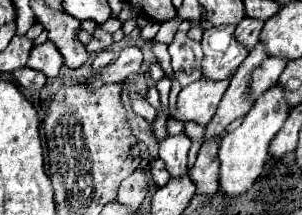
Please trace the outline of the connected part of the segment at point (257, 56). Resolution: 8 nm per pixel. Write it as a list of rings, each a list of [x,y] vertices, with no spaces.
[[[262,42],[248,54],[248,58],[242,62],[242,66],[236,70],[236,74],[232,76],[230,80],[230,86],[228,90],[224,92],[220,104],[218,104],[218,110],[214,114],[214,118],[206,124],[204,128],[204,142],[212,140],[212,138],[220,138],[224,132],[226,132],[226,126],[230,122],[234,122],[236,118],[244,118],[244,114],[252,108],[246,100],[248,100],[248,94],[246,94],[246,88],[248,88],[248,82],[250,82],[250,74],[252,70],[266,58],[266,52],[264,52],[264,46]]]

